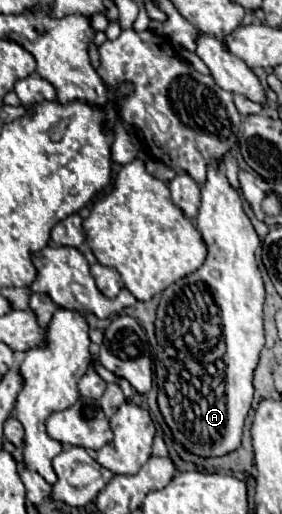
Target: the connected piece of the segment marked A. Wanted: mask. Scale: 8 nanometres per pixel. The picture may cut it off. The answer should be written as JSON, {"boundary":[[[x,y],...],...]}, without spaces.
{"boundary":[[[208,168],[208,182],[202,186],[202,206],[196,218],[196,228],[208,248],[208,256],[196,272],[166,288],[160,298],[156,312],[156,338],[160,354],[154,372],[158,384],[158,408],[172,430],[174,440],[194,456],[216,458],[234,452],[242,444],[244,422],[254,398],[252,378],[258,366],[260,350],[264,348],[264,284],[256,266],[256,248],[260,246],[260,240],[244,214],[240,194],[228,184],[220,168]]]}

